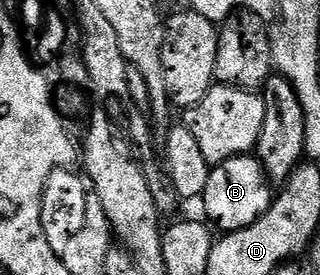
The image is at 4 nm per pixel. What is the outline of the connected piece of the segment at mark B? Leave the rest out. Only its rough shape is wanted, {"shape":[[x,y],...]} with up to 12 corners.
{"shape":[[243,154],[212,167],[202,203],[217,231],[258,221],[274,190]]}

